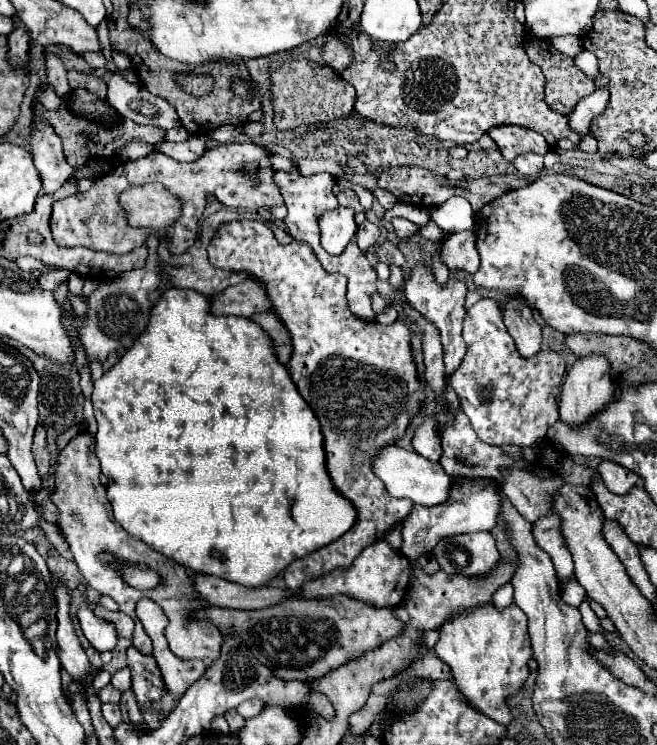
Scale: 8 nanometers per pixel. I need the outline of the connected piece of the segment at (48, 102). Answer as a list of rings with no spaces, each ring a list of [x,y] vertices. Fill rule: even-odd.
[[[48,84],[46,89],[39,90],[37,95],[40,97],[43,106],[50,111],[57,111],[61,107],[61,99],[56,95],[53,87]]]

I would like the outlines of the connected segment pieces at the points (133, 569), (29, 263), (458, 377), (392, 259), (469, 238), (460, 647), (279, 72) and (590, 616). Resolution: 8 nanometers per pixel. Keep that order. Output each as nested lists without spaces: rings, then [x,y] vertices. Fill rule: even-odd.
[[[127,563],[127,565],[121,565],[121,571],[123,571],[123,577],[125,581],[135,587],[135,589],[153,589],[159,585],[159,577],[153,569],[149,569],[147,565],[133,565],[133,563]]]
[[[17,257],[15,263],[19,265],[21,271],[27,271],[27,273],[29,273],[29,271],[35,271],[35,269],[39,269],[39,271],[43,271],[43,273],[48,273],[57,269],[55,267],[47,267],[45,263],[41,263],[41,261],[33,259],[33,257]]]
[[[481,299],[477,301],[465,317],[463,323],[465,329],[465,343],[467,343],[467,355],[463,359],[463,365],[449,377],[451,389],[461,399],[461,407],[465,415],[471,421],[473,431],[479,435],[483,443],[489,445],[517,445],[517,447],[531,447],[537,441],[541,441],[547,435],[547,429],[559,419],[557,409],[557,397],[559,397],[559,385],[563,383],[565,373],[565,361],[555,351],[539,351],[531,359],[523,359],[519,351],[515,349],[515,343],[511,335],[507,333],[507,327],[503,323],[503,311],[497,301],[493,299]]]
[[[385,243],[385,245],[379,247],[379,257],[381,257],[383,263],[389,263],[389,265],[391,263],[397,263],[397,265],[403,265],[405,263],[403,253],[395,245],[389,245],[389,243]]]
[[[473,229],[451,233],[447,237],[441,249],[441,263],[445,263],[449,271],[459,269],[459,271],[475,273],[475,269],[479,269],[479,253],[475,247]]]
[[[483,605],[473,613],[455,617],[439,631],[441,637],[435,645],[435,653],[451,667],[461,695],[479,713],[491,717],[501,725],[509,725],[513,721],[513,715],[505,699],[521,691],[529,677],[527,661],[533,657],[531,641],[527,637],[525,613],[517,605],[509,605],[503,611],[495,609],[493,605]]]
[[[295,59],[271,71],[269,79],[273,123],[279,131],[295,131],[305,125],[327,123],[331,119],[347,117],[353,109],[353,93],[349,91],[349,85],[331,67],[323,63]]]
[[[589,601],[581,603],[579,611],[581,611],[581,615],[583,615],[583,623],[585,623],[587,631],[599,631],[599,633],[603,633],[603,627],[601,627],[601,623],[599,623],[597,615],[591,611],[591,607],[589,607]]]

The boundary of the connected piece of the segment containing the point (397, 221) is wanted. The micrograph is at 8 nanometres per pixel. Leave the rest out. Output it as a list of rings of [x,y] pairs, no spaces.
[[[393,217],[391,223],[393,223],[395,235],[397,235],[399,241],[409,241],[411,237],[415,237],[415,235],[419,233],[417,225],[413,225],[411,221],[405,221],[405,219],[401,219],[401,217]]]

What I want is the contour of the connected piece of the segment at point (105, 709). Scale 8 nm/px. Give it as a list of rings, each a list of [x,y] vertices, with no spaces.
[[[103,703],[101,710],[105,720],[113,728],[116,728],[122,722],[122,714],[119,706],[115,706],[111,703]]]

